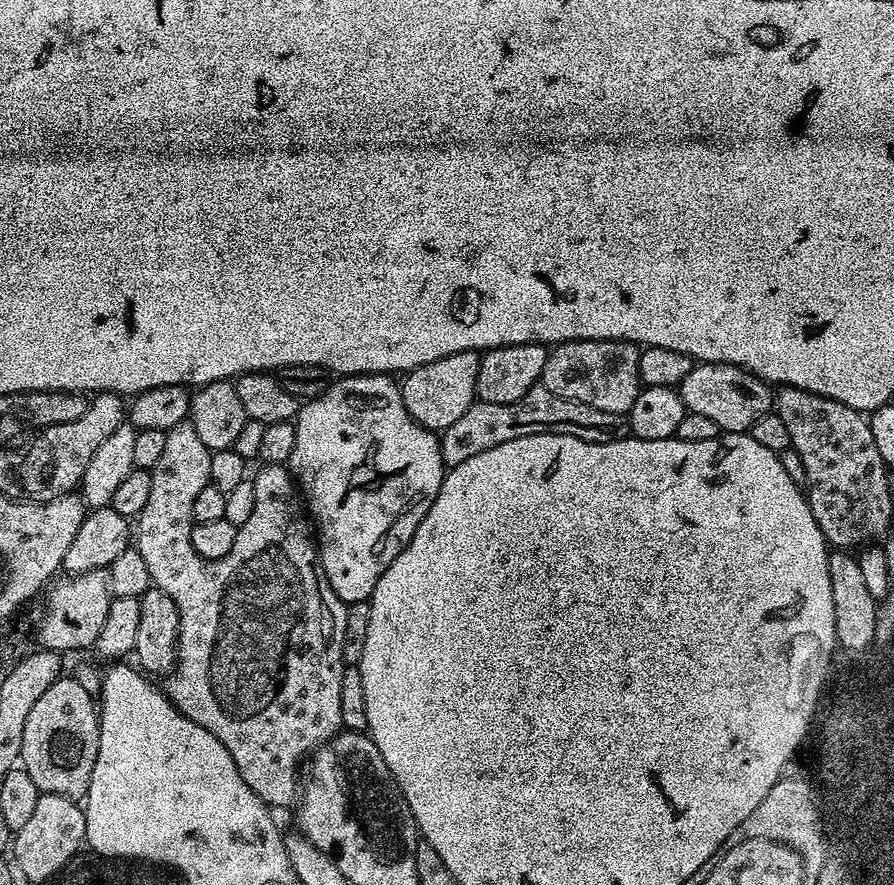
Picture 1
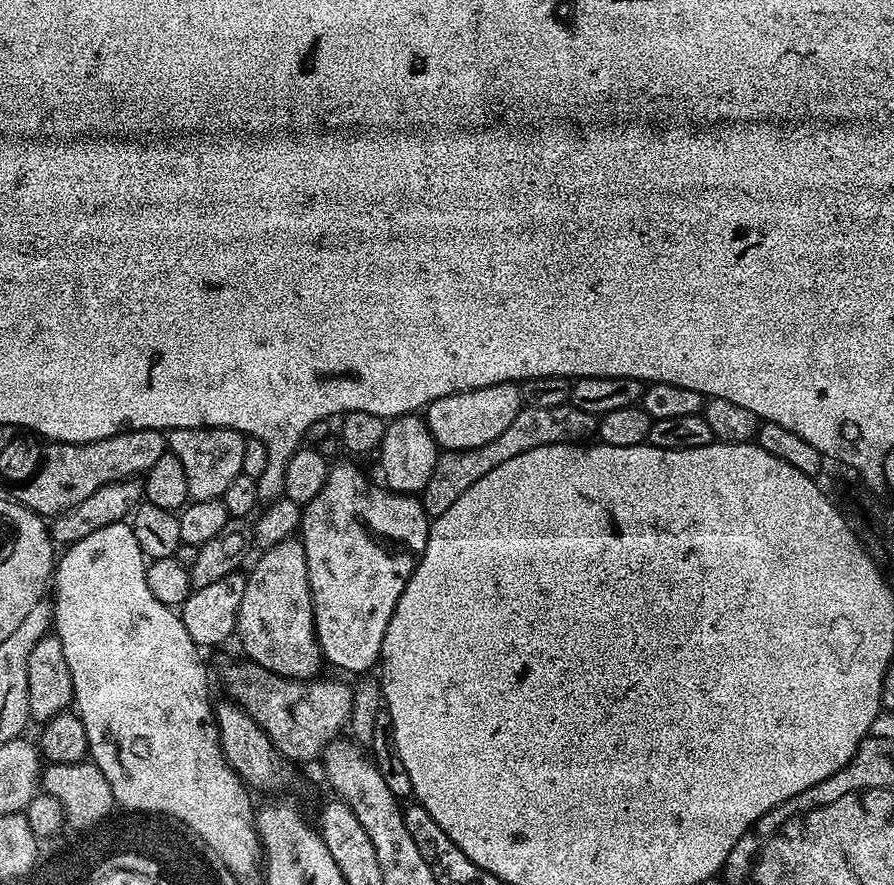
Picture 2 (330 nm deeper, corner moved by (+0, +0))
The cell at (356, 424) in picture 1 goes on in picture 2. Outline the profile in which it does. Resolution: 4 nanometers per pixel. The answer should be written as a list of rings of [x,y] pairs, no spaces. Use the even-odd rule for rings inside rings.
[[[338,463],[329,467],[326,486],[322,486],[318,498],[303,505],[298,536],[304,541],[306,550],[312,621],[321,657],[344,672],[368,674],[377,667],[382,638],[386,638],[386,626],[390,626],[394,606],[398,606],[398,598],[402,598],[402,590],[406,590],[410,574],[414,574],[416,561],[426,550],[430,517],[424,509],[423,499],[412,494],[390,492],[383,486],[377,487],[375,492],[358,465]]]

